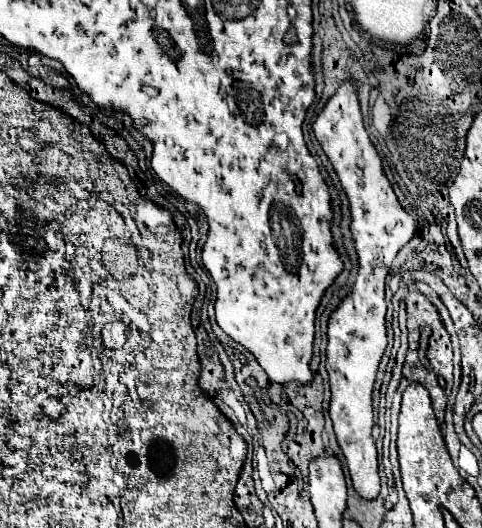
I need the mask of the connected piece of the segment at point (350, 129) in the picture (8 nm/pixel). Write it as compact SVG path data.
M345 83L339 87L339 91L329 99L321 115L317 117L313 125L315 137L319 145L323 147L327 159L331 161L341 187L349 199L349 209L351 209L351 235L359 259L359 271L353 289L349 291L347 297L341 299L339 307L329 315L329 325L327 325L327 373L329 373L329 383L331 383L331 403L329 403L329 415L333 421L333 429L339 441L339 447L345 453L351 481L355 491L365 497L373 499L379 493L379 475L377 475L377 449L375 449L375 439L371 435L373 431L373 385L377 379L377 369L381 363L381 357L387 347L387 337L385 337L385 275L389 273L389 267L399 253L403 245L407 245L413 235L415 235L415 221L411 215L399 205L385 173L381 159L363 127L363 117L359 111L359 101L355 95L355 87L351 83Z

